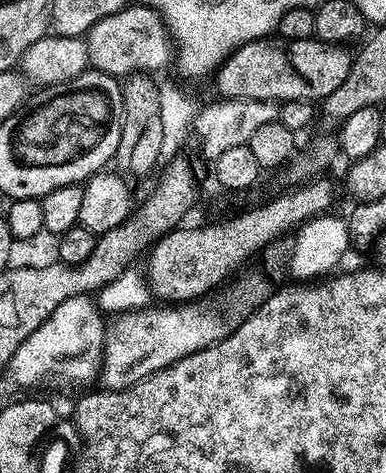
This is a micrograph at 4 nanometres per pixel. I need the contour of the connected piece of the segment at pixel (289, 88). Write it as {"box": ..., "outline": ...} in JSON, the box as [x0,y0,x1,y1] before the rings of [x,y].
{"box":[215,39,353,102],"outline":[[[272,39],[253,40],[244,44],[217,69],[215,81],[222,97],[242,100],[273,100],[279,91],[280,101],[307,100],[320,102],[335,90],[349,84],[353,56],[345,44],[328,44],[325,40],[290,40],[284,45],[285,56],[277,52]]]}

